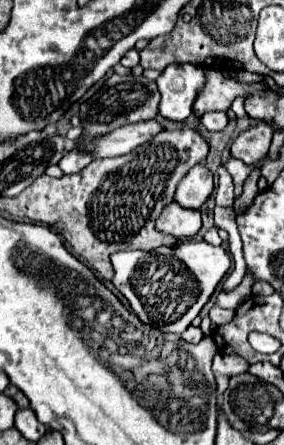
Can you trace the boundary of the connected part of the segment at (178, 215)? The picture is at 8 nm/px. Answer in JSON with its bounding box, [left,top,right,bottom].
[157,201,201,237]

